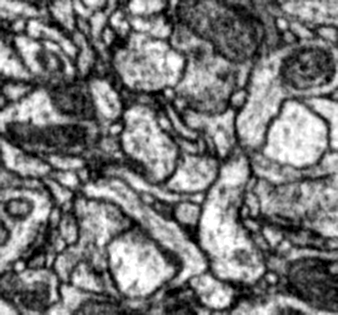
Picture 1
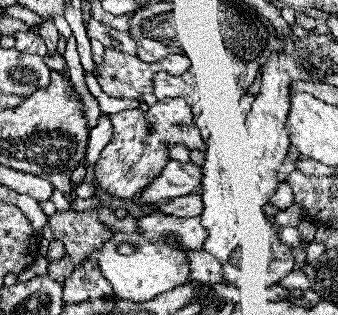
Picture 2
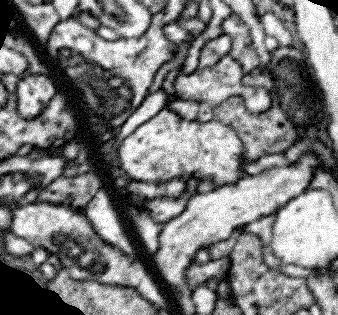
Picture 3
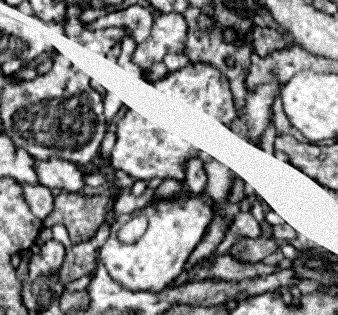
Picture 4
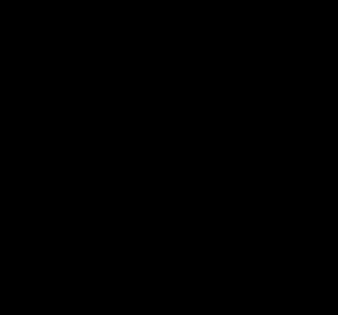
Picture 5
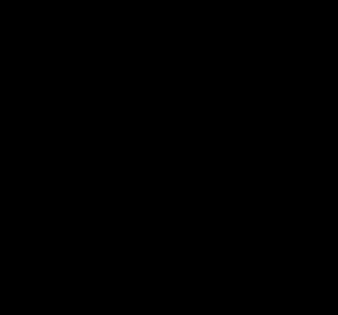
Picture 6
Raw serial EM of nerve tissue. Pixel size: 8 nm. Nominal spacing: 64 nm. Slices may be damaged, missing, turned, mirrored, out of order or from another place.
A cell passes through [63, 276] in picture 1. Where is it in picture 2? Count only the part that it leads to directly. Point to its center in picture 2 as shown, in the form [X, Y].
[78, 232]

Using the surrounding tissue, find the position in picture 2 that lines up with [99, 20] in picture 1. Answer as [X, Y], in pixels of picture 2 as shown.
[74, 32]

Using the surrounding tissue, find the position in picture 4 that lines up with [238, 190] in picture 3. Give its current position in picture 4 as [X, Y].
[242, 112]

